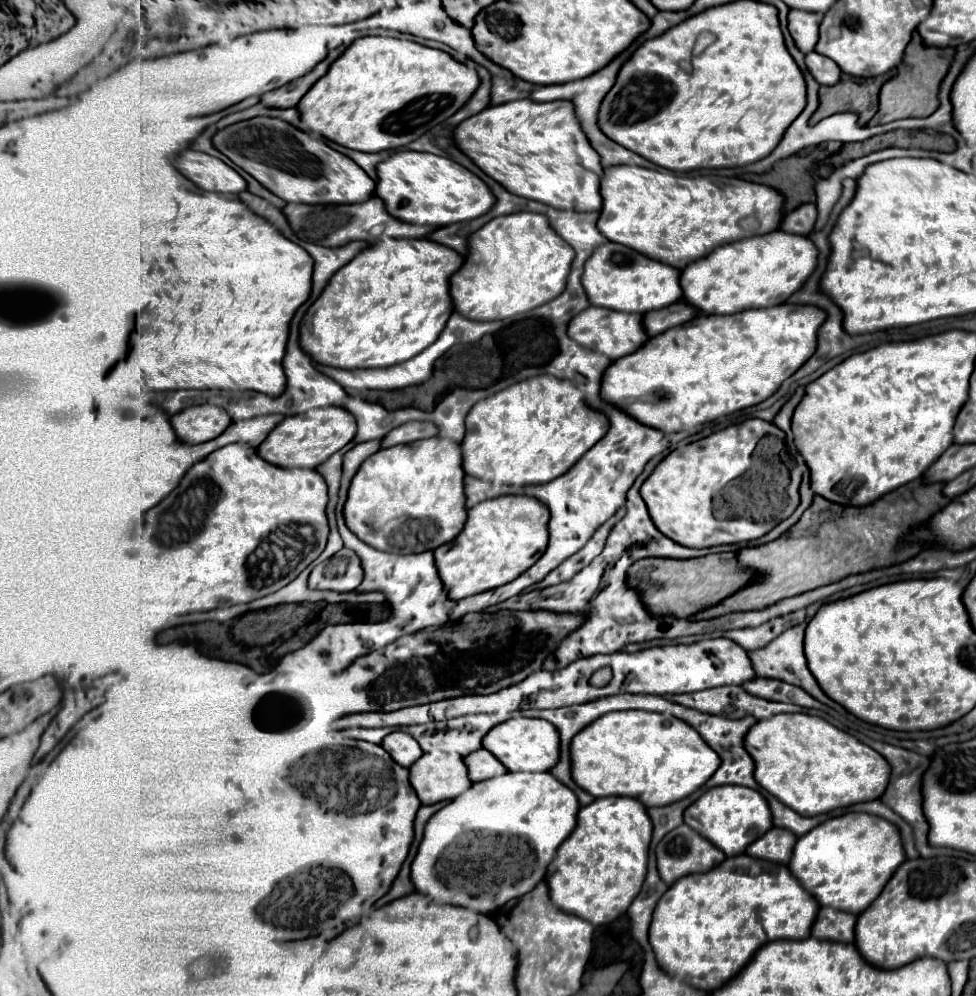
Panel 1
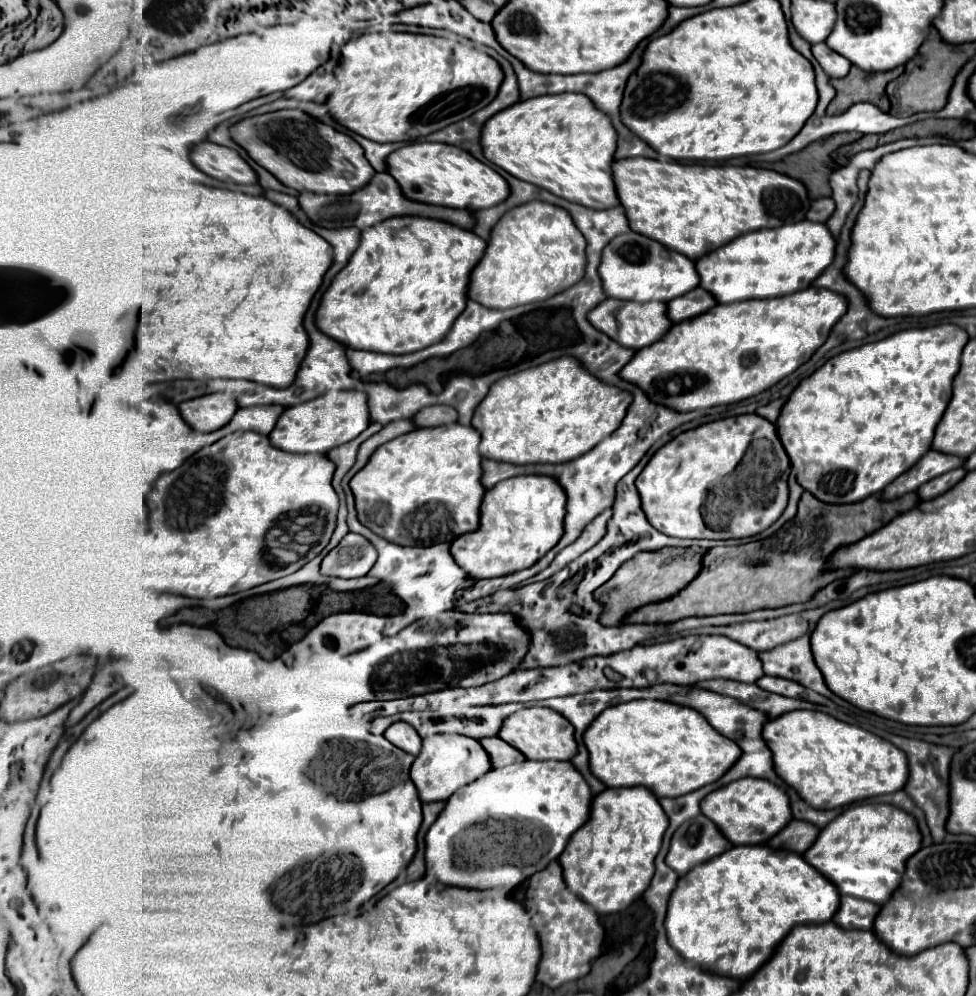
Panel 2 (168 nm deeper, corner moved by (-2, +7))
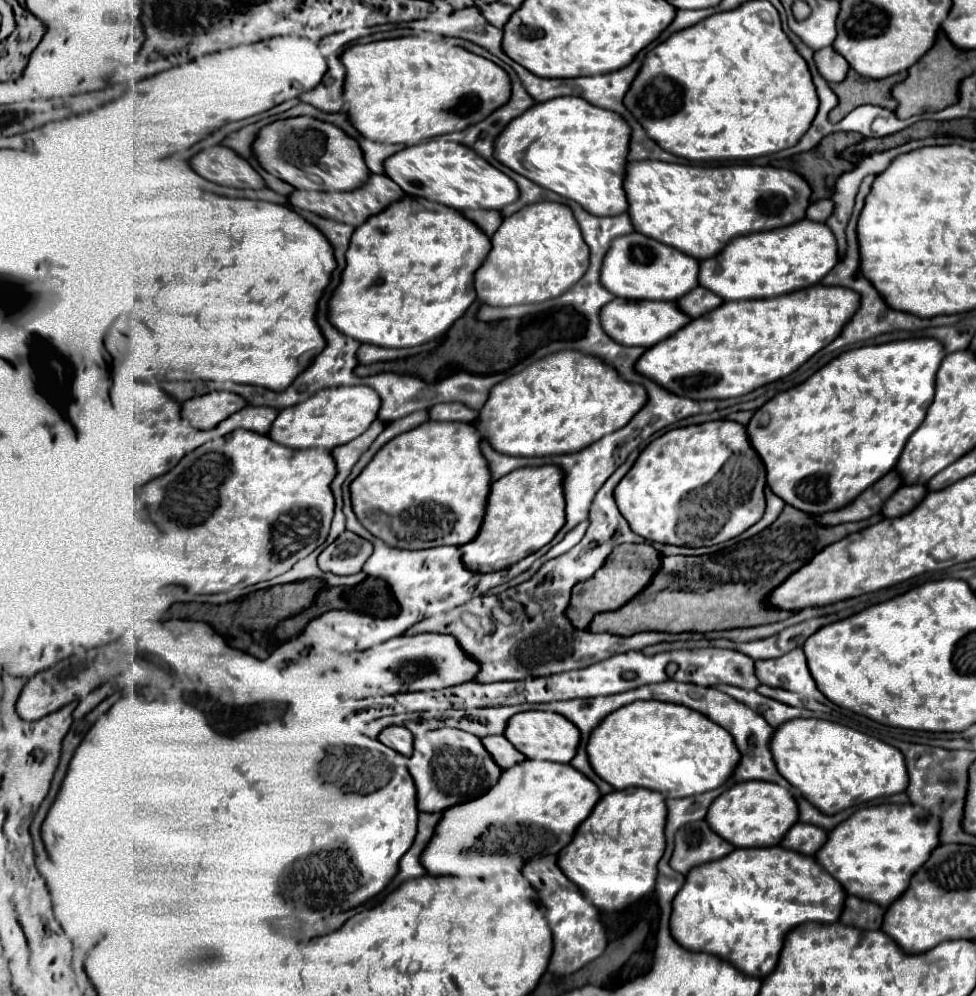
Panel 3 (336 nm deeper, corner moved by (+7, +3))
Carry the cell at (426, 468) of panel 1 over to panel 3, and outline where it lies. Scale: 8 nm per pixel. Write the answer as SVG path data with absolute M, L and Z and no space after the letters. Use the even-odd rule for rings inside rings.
M427 421L401 437L391 439L383 449L369 461L369 465L351 481L351 501L359 523L385 541L399 549L429 549L441 545L465 545L469 543L481 525L485 513L485 501L489 495L489 467L479 449L479 435L469 423L437 423ZM405 515L405 519L401 519ZM409 515L409 517L407 517ZM401 529L405 535L399 537Z

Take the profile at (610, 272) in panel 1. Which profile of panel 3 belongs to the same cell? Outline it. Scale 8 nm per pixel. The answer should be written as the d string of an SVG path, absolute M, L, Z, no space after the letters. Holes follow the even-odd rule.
M641 233L617 237L601 265L601 285L621 299L673 301L697 287L699 261Z

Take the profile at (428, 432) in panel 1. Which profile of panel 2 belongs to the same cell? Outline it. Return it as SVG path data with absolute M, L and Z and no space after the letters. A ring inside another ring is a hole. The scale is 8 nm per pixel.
M432 405L432 407L424 407L422 411L418 411L412 421L418 427L436 427L436 425L448 425L458 421L458 413L456 409L452 409L450 405Z

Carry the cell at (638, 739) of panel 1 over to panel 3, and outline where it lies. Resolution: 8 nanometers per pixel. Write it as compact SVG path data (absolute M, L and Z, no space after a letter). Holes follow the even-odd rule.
M635 701L617 709L615 713L609 713L589 735L587 755L593 771L613 789L645 787L665 793L667 799L701 795L705 791L717 789L727 781L739 761L739 751L733 743L733 737L723 727L717 727L717 723L709 721L697 711L691 711L689 707L659 701Z

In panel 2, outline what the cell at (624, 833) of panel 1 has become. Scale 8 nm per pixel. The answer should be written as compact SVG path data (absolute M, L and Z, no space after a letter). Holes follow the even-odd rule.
M646 787L606 789L592 799L590 819L570 837L558 857L568 889L598 913L628 909L648 889L654 859L668 829L668 817L658 797Z

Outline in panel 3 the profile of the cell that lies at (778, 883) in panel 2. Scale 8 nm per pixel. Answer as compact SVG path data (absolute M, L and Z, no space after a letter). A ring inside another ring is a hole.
M757 847L757 849L733 849L729 855L693 867L683 887L673 899L671 913L671 937L687 951L709 953L749 977L763 979L775 969L779 951L783 947L785 935L801 923L835 923L841 905L845 903L845 889L825 873L815 857L805 857L789 849L777 847Z

